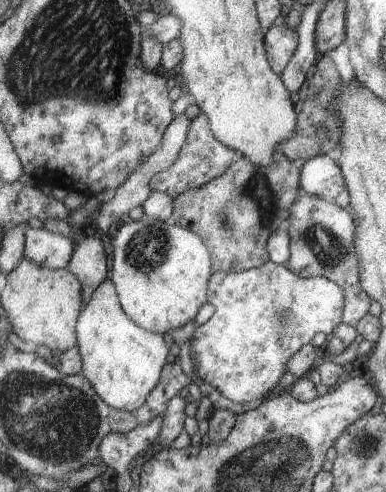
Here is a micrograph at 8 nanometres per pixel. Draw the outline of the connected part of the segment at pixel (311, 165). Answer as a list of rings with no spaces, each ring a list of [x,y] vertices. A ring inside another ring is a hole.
[[[315,156],[301,166],[299,184],[307,194],[325,198],[335,204],[335,198],[341,190],[345,190],[347,180],[343,176],[343,168],[339,168],[339,164],[333,158]]]

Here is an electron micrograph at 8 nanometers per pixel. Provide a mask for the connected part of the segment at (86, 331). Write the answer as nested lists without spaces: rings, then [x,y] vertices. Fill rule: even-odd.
[[[111,280],[103,282],[89,306],[85,306],[83,316],[79,318],[77,338],[85,364],[81,374],[111,408],[121,412],[139,412],[151,394],[155,394],[155,388],[161,386],[163,370],[169,366],[169,338],[139,326],[131,316],[127,316]]]

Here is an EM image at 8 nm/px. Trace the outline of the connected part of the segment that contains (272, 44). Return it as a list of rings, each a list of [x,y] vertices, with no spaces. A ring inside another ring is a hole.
[[[273,26],[267,32],[267,54],[269,64],[275,68],[279,76],[291,66],[291,60],[295,58],[295,52],[299,50],[299,30],[289,26]]]

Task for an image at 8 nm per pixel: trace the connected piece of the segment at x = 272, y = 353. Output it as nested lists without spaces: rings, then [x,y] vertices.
[[[265,262],[259,268],[247,270],[247,272],[225,272],[219,270],[211,274],[209,280],[209,304],[215,308],[213,316],[201,324],[195,332],[193,340],[193,352],[199,358],[199,378],[201,382],[217,386],[217,390],[229,398],[231,402],[251,402],[255,400],[261,404],[269,394],[273,394],[279,386],[279,380],[283,378],[287,360],[309,346],[311,338],[319,332],[327,334],[331,338],[331,332],[335,326],[343,322],[343,310],[345,310],[345,294],[343,288],[331,282],[323,276],[311,276],[301,278],[293,274],[287,266],[279,266],[275,262]]]

